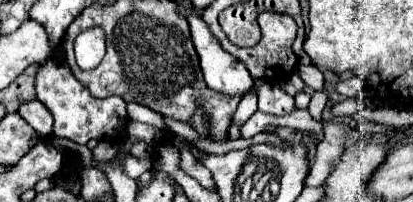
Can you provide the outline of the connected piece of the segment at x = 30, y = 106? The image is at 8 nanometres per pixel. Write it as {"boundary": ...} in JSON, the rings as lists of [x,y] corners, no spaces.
{"boundary":[[[36,99],[22,103],[18,107],[18,115],[30,125],[34,127],[42,137],[50,137],[50,111],[46,111],[46,107],[42,107],[42,103],[38,103]]]}

